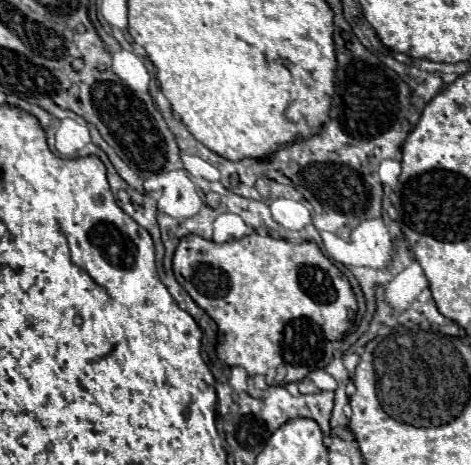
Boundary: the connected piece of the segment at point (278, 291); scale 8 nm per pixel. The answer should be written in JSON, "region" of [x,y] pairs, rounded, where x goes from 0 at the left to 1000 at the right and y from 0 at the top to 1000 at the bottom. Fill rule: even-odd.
{"region":[[[567,488],[476,525],[412,503],[391,508],[369,542],[365,576],[386,619],[463,697],[463,770],[484,787],[518,791],[531,809],[556,804],[573,830],[582,826],[594,783],[611,791],[607,822],[637,822],[658,800],[692,791],[709,766],[709,740],[726,731],[760,671],[739,598],[684,546],[671,520],[624,525],[582,508]]]}

